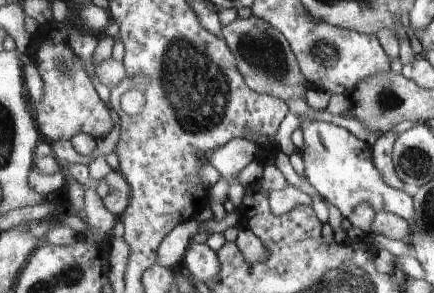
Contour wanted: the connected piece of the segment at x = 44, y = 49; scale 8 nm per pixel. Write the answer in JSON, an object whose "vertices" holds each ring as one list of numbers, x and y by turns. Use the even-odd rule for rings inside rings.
{"vertices":[[54,22,48,26,40,26,40,31,44,31,48,38,41,42,34,57,44,78,45,94,36,110,41,134,51,143,71,139,78,133,89,133,95,138,101,138,113,130,111,108,99,96,81,58,73,52,71,46,68,43,53,42,51,38,53,28]]}

